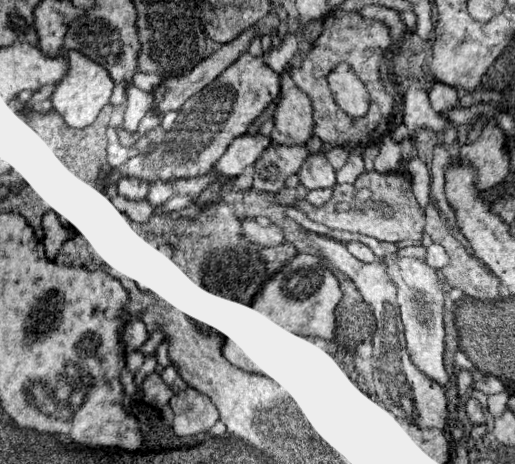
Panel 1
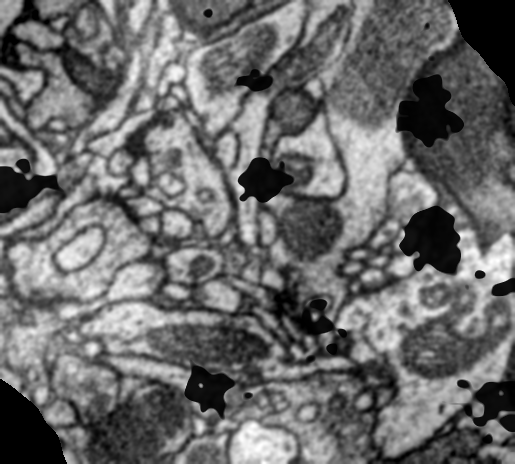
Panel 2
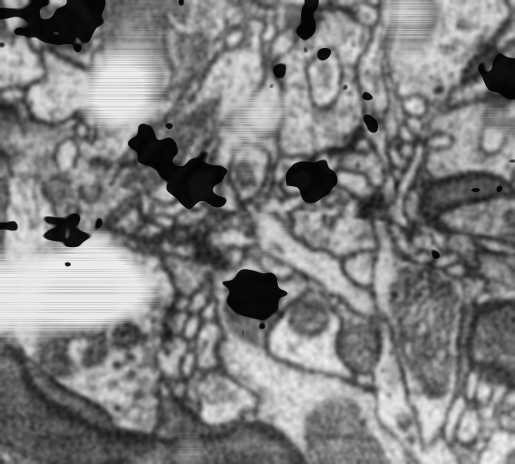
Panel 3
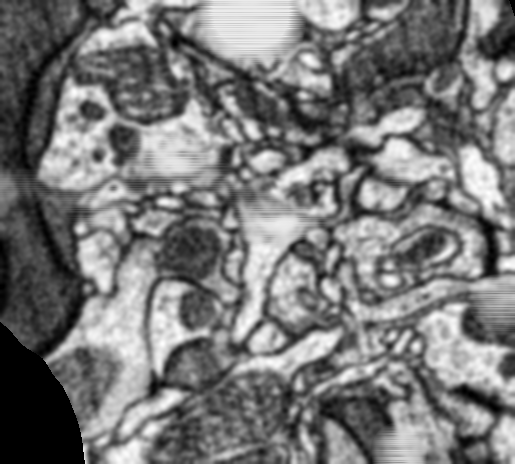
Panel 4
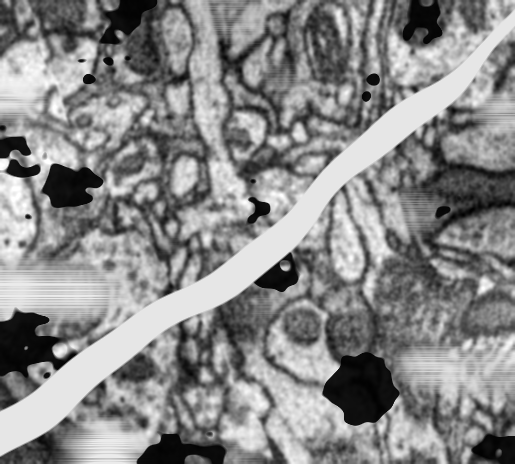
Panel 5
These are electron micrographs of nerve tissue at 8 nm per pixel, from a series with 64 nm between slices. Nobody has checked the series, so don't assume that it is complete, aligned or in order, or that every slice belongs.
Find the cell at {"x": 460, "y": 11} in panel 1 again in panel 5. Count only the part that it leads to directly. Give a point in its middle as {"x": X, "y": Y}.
{"x": 450, "y": 29}

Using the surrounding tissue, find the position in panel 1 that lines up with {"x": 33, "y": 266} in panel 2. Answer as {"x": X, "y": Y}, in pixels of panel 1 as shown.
{"x": 353, "y": 34}

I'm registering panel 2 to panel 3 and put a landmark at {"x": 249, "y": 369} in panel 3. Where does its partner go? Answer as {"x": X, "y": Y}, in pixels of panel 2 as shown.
{"x": 370, "y": 188}

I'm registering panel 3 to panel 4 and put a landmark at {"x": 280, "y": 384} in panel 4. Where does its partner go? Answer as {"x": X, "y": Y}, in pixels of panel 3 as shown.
{"x": 407, "y": 265}

